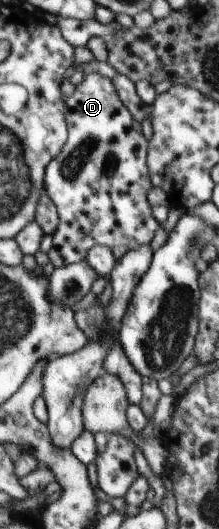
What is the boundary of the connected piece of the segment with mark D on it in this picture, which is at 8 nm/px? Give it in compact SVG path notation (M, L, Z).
M98 73L86 74L65 103L68 136L58 156L46 167L44 177L44 190L57 206L59 214L52 247L47 252L55 268L84 261L87 252L96 245L111 249L116 246L133 249L138 248L138 245L148 244L152 242L160 225L152 214L147 197L153 186L147 165L149 142L142 134L141 124L134 120L130 111L121 103L111 79Z

